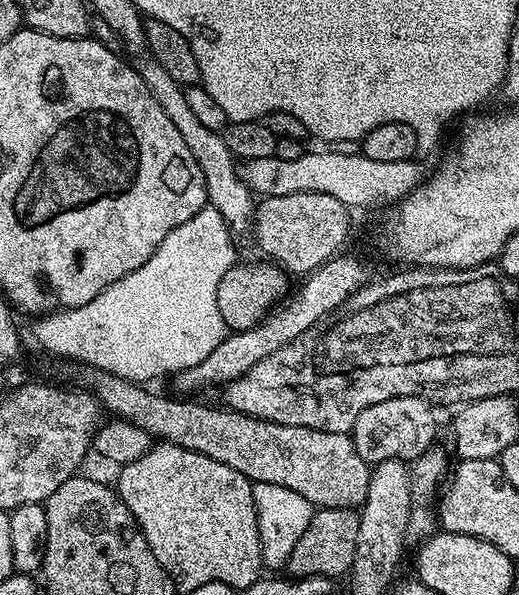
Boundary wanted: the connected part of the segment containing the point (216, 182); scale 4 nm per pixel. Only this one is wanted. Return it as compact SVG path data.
M145 57L145 62L137 61L135 63L136 71L142 76L146 88L150 88L150 96L158 100L162 112L170 116L174 128L178 128L178 133L182 136L186 148L190 148L190 156L198 160L198 168L202 168L202 176L206 184L208 193L208 202L228 222L228 228L233 235L249 233L250 223L254 218L254 194L248 190L246 184L240 179L237 159L232 157L230 148L226 148L223 133L206 128L194 117L194 111L190 109L184 90L170 78L169 73L162 68L162 65L155 62L151 57Z

